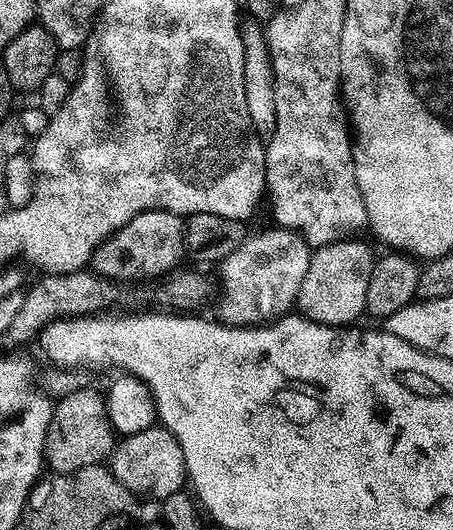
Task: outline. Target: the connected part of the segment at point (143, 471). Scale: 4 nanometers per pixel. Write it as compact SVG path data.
M161 425L124 438L111 455L111 468L116 478L136 496L151 495L157 501L180 492L187 481L182 448Z

